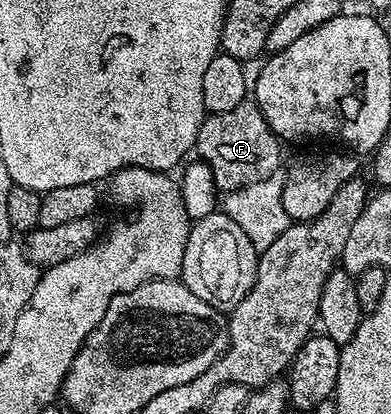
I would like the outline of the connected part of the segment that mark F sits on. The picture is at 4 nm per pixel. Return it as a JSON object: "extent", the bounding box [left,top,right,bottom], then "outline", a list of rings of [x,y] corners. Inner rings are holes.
{"extent":[195,99,282,194],"outline":[[[251,99],[242,101],[233,107],[233,111],[207,113],[195,140],[198,160],[209,167],[216,190],[224,194],[273,175],[273,171],[281,168],[282,147],[281,138],[272,131],[269,123],[265,123],[265,115],[261,115],[258,105]]]}

